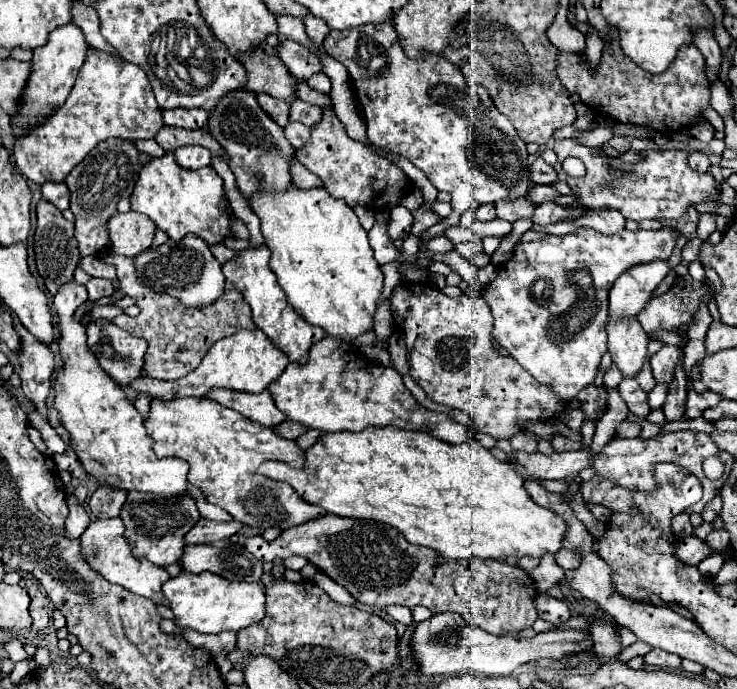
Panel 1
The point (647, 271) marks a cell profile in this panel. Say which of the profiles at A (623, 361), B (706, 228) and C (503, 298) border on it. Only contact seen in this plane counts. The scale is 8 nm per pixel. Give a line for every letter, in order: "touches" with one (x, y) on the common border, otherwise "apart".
A: touches (622, 318)
B: apart
C: touches (621, 274)

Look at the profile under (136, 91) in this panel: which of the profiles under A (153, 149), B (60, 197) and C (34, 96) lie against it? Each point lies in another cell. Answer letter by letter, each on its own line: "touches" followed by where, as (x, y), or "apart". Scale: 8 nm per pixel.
A: touches (144, 138)
B: touches (52, 181)
C: touches (63, 102)

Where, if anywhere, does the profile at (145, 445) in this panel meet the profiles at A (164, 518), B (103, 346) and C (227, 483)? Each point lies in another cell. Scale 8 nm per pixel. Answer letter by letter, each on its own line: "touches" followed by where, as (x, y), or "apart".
A: touches (157, 494)
B: touches (98, 361)
C: touches (166, 456)

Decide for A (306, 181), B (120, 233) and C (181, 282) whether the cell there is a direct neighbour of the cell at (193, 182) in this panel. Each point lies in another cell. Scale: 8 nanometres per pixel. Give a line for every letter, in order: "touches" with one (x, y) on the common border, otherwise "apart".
A: apart
B: touches (146, 216)
C: touches (194, 234)

